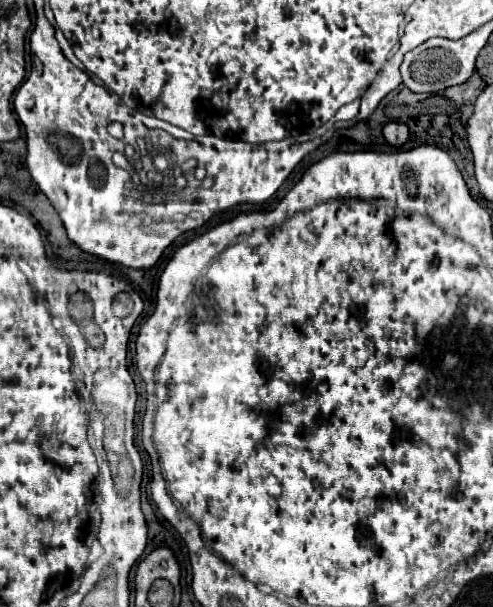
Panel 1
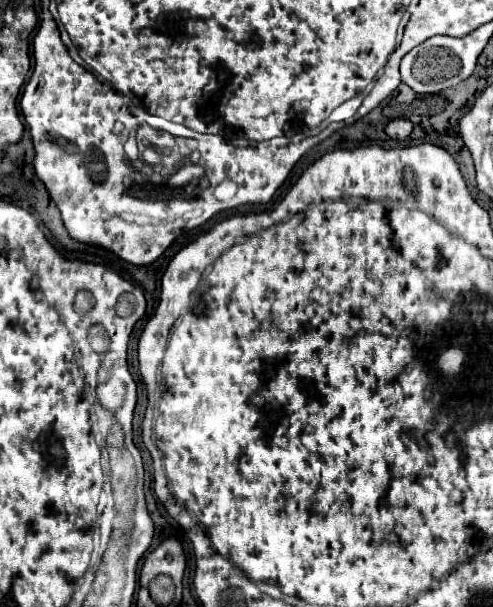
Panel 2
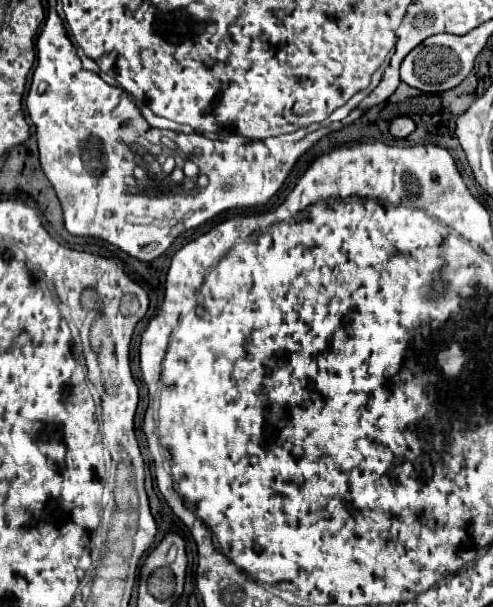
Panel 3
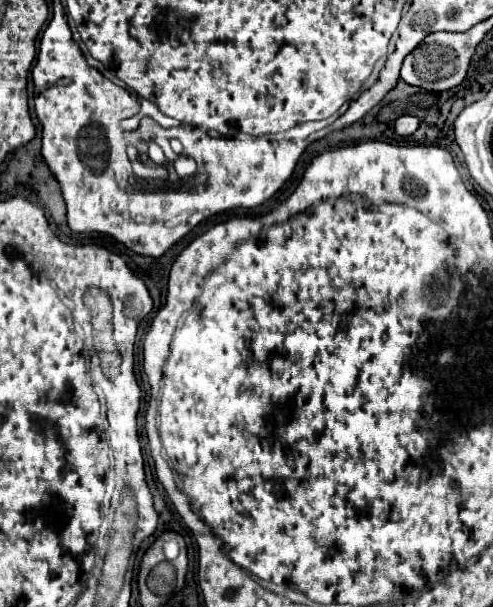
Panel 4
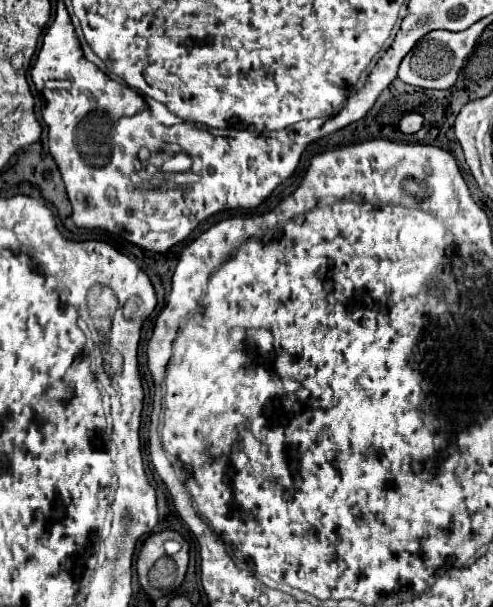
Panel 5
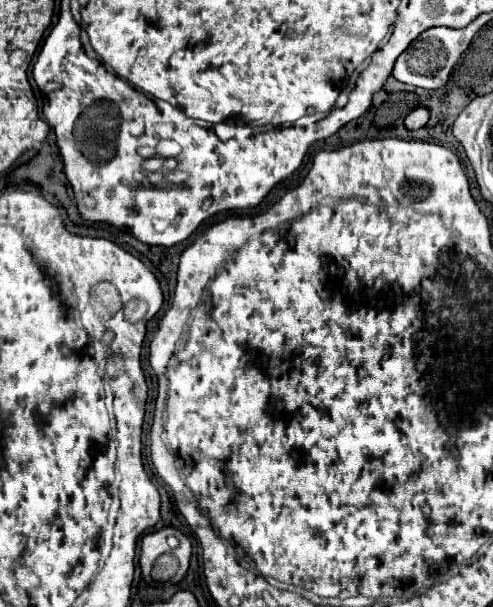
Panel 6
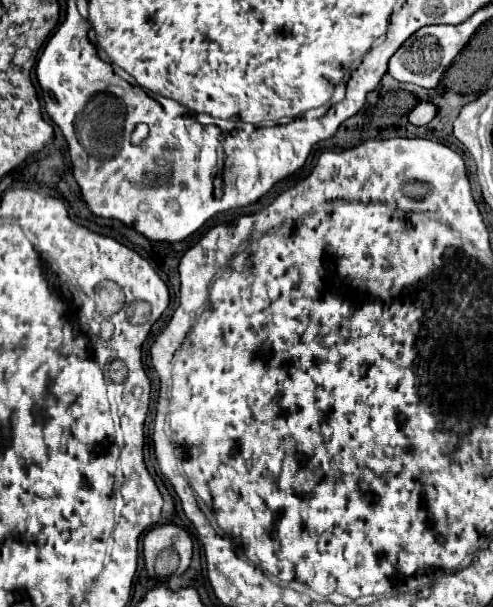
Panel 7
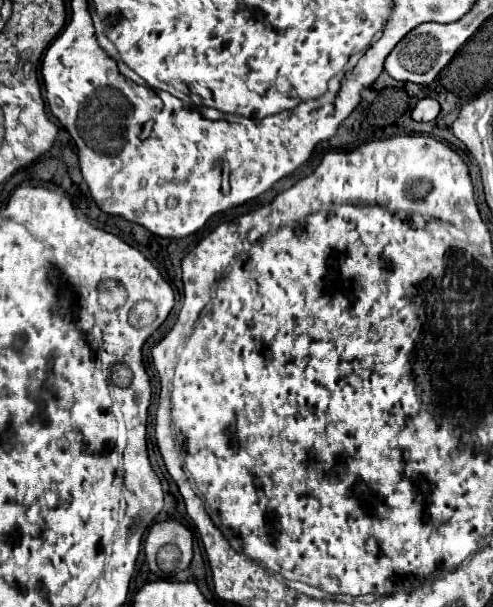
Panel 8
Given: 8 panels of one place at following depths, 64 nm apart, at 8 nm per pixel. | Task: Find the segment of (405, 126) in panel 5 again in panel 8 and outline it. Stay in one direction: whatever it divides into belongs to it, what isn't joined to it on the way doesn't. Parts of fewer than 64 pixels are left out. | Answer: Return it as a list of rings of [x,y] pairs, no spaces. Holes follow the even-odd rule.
[[[422,98],[416,104],[412,118],[418,122],[432,122],[438,116],[438,112],[440,112],[440,104],[434,98]]]

